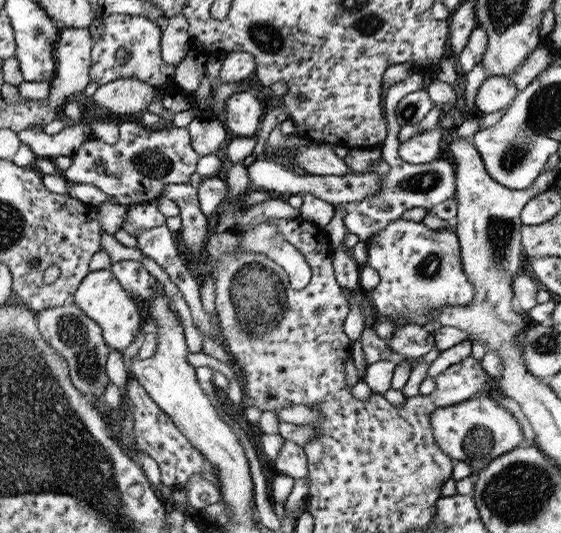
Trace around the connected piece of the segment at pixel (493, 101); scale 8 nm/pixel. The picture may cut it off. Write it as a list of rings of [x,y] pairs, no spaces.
[[[487,76],[476,92],[474,107],[478,115],[502,110],[512,103],[518,92],[510,77]]]

